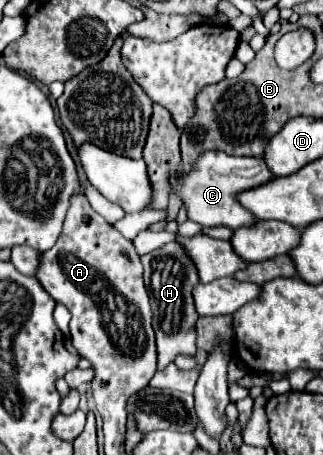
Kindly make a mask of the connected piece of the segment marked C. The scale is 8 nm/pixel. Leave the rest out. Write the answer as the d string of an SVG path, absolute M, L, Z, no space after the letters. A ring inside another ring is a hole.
M207 151L197 159L189 175L175 173L171 177L171 187L181 195L189 211L189 219L201 223L203 227L223 225L235 231L239 227L249 227L251 223L257 223L257 217L251 215L241 203L237 203L237 193L265 185L271 179L275 179L275 175L269 171L263 159L233 157L223 151ZM181 177L185 177L185 181L181 181Z

